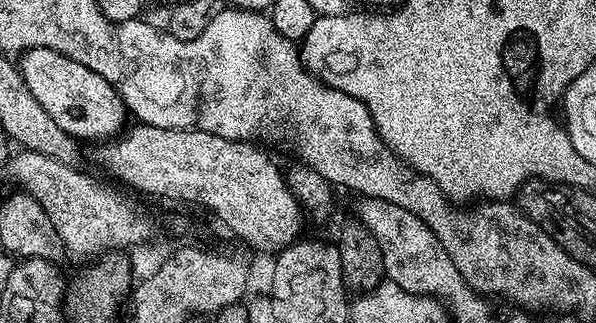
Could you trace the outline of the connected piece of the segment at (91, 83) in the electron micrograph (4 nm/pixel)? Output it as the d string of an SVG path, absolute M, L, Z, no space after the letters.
M26 49L19 57L19 68L27 89L35 95L43 106L43 111L63 127L70 135L78 139L86 137L89 141L104 142L112 139L126 128L127 108L115 87L103 79L91 67L83 67L83 63L75 63L75 59L67 59L67 55L59 55L59 51L50 49Z

